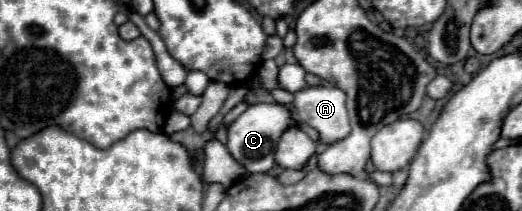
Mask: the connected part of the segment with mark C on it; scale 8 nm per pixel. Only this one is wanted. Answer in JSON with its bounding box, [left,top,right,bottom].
[228,102,300,172]

